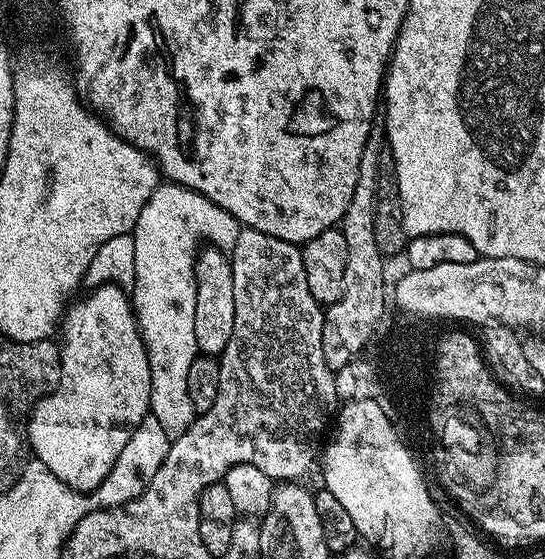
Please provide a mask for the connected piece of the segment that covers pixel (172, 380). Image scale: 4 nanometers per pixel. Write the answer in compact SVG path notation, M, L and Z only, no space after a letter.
M162 183L155 193L148 199L148 203L144 203L144 211L140 211L140 219L136 219L136 227L133 231L135 239L135 281L132 286L132 304L134 306L134 317L138 320L138 330L142 336L142 342L146 348L148 355L148 367L152 375L152 387L150 388L150 413L160 423L160 427L164 427L164 431L171 435L177 435L194 421L196 416L192 407L192 399L188 399L188 367L192 367L195 357L199 356L198 344L196 343L196 331L194 330L194 320L196 319L196 279L194 278L194 258L200 252L200 246L203 243L209 243L215 249L223 251L233 250L236 239L240 232L240 226L236 218L228 211L224 211L219 205L213 205L204 195L200 195L196 191L186 189L183 185L175 185L173 183Z

